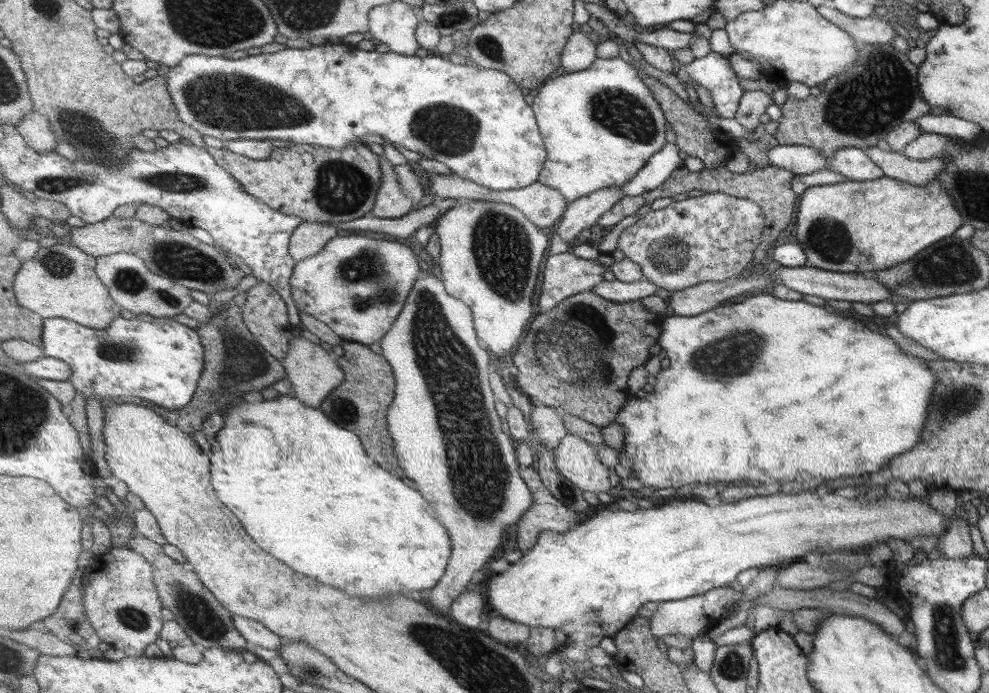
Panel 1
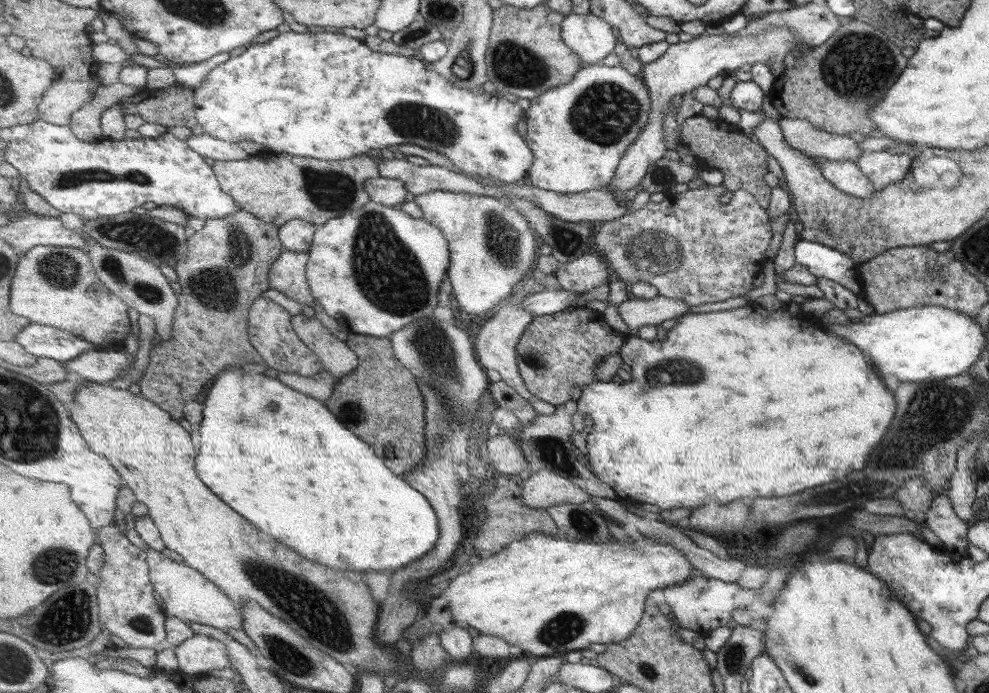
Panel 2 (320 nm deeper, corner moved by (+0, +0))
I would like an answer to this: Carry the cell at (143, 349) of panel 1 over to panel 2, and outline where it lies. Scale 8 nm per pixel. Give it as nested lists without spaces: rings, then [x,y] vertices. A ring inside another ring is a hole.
[[[31,323],[27,328],[24,328],[15,337],[17,341],[23,348],[27,349],[27,352],[34,354],[41,358],[52,358],[53,360],[58,360],[59,362],[65,363],[69,360],[73,360],[82,354],[83,351],[89,351],[91,349],[112,349],[118,346],[111,346],[110,348],[102,348],[97,344],[93,344],[90,341],[85,340],[82,336],[78,336],[73,332],[63,330],[62,328],[55,328],[54,326],[47,326],[45,324]]]

